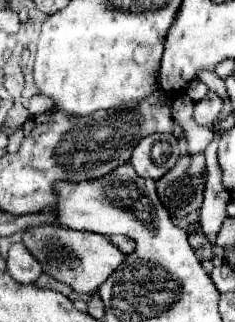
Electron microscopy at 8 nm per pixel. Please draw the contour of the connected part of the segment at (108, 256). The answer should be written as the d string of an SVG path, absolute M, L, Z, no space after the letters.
M32 226L24 230L24 246L42 264L44 272L54 280L68 284L78 294L94 294L98 286L122 264L126 254L122 254L108 236L94 232L78 232L60 226Z

